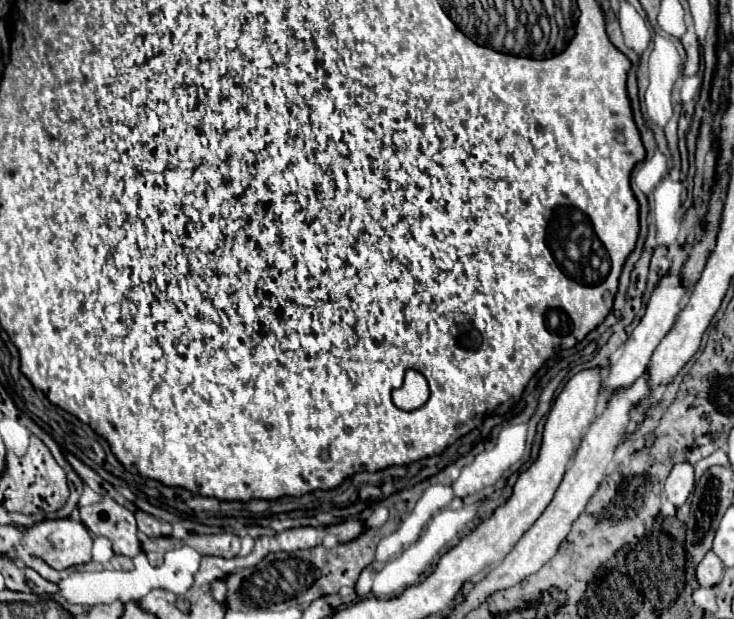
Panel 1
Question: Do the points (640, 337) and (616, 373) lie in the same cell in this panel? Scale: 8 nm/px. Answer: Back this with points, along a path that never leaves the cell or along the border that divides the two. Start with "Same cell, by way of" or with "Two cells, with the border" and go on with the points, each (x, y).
Same cell, by way of (633, 356)

